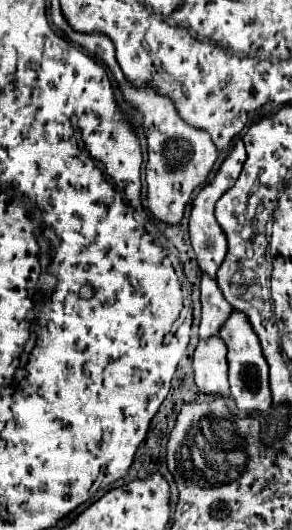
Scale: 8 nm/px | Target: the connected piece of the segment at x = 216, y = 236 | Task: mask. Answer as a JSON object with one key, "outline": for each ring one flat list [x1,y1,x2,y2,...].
{"outline":[[235,141,233,149,229,151,227,159,221,163,219,171,215,173,215,177,197,193,197,197,193,199,193,205,191,205,191,215,189,215,189,239,191,239,191,247,197,255,197,261,199,261,199,267,209,273,209,277,215,277,217,273,217,267,223,263,225,259,225,251,227,251,227,239,225,239,225,233,221,231,215,215,213,215,213,209,215,209,215,203,217,199,237,181,239,173,241,173,241,167,245,163,245,147,243,147,243,141]]}

